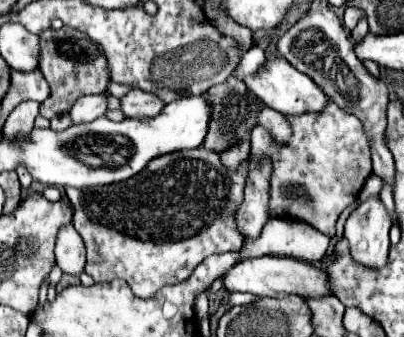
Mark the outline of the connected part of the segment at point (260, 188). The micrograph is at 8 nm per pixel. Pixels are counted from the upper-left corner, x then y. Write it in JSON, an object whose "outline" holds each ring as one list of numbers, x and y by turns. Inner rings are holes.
{"outline":[[263,161,259,165,253,163,249,169,247,181,251,181,251,185,245,187,245,201,235,213,237,229,239,233,243,233,245,239,257,239,261,235,261,229,269,221,267,215,269,175,271,175,269,161]]}

